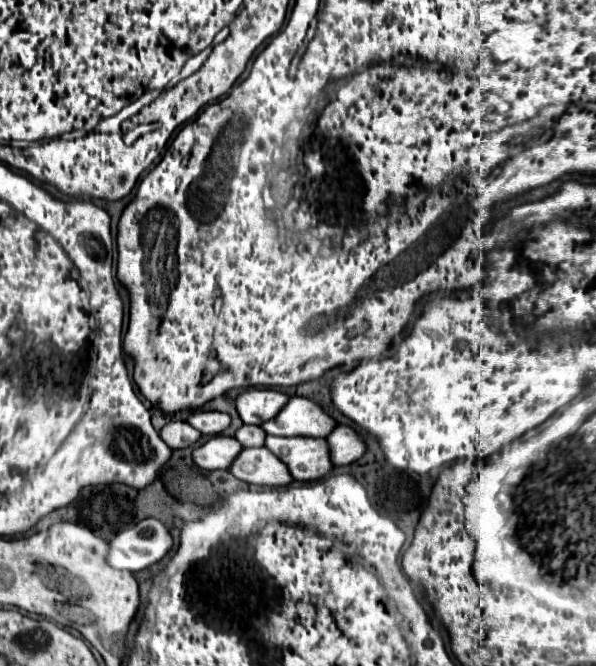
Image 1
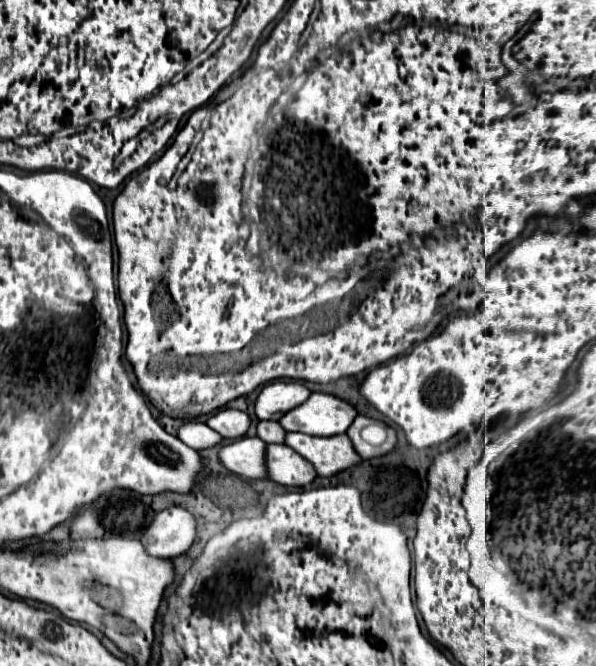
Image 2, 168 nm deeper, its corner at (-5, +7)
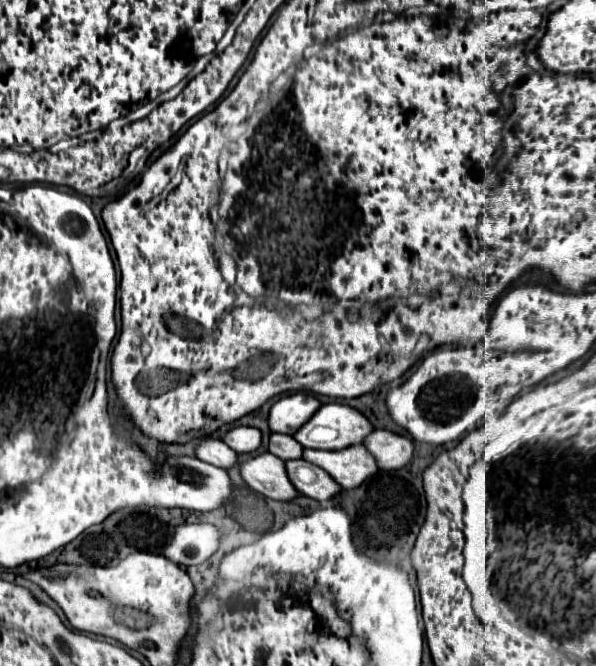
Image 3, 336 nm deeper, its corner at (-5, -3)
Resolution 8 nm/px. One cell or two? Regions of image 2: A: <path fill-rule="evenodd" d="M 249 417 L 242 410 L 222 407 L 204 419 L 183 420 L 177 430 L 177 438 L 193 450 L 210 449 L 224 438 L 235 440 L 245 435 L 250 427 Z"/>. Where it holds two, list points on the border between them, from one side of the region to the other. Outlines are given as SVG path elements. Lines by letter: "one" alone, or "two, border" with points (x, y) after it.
A: two, border (204, 418), (205, 422), (223, 438)

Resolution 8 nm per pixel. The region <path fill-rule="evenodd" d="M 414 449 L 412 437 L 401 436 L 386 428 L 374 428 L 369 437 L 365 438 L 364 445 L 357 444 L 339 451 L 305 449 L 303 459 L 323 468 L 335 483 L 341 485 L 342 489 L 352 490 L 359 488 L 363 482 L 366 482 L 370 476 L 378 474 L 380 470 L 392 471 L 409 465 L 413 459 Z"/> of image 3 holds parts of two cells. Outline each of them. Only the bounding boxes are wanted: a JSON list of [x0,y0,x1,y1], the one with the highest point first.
[[364,428,415,471],[303,444,380,490]]

